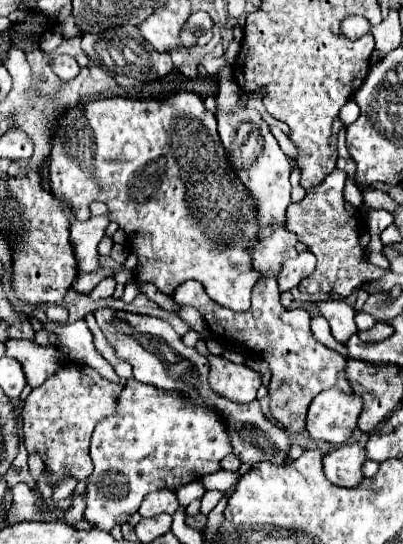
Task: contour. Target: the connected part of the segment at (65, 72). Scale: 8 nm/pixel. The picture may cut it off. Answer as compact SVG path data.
M58 55L56 59L50 61L50 65L62 81L70 81L80 73L80 65L76 63L76 59L72 55Z

